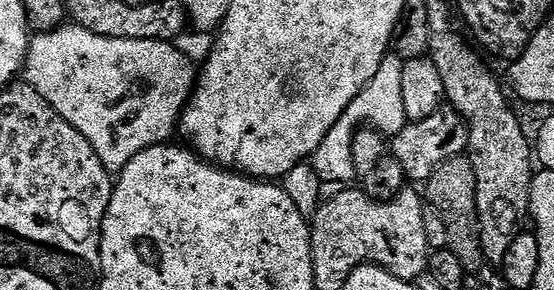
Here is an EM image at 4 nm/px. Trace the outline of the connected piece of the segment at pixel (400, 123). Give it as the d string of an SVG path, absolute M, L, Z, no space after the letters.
M387 54L380 70L376 70L376 78L372 78L372 82L368 82L368 86L364 86L364 90L360 90L360 94L356 94L352 106L348 106L348 110L344 110L340 122L336 122L336 126L332 126L332 130L328 130L328 138L324 138L324 142L320 142L320 146L314 151L312 157L316 174L327 185L342 186L355 179L352 138L354 133L363 127L364 122L390 138L400 130L404 130L408 121L404 114L404 97L402 87L400 87L400 77L403 74L404 62L399 56Z

